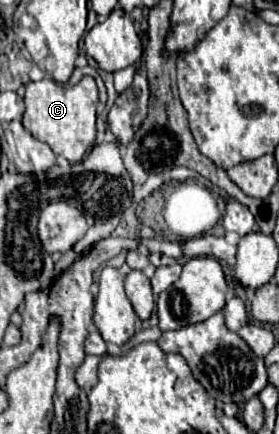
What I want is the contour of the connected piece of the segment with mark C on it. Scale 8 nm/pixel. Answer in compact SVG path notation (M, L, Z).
M82 77L82 81L70 89L62 87L54 79L42 79L26 85L26 111L22 117L22 125L38 139L50 145L56 155L66 157L70 163L82 161L86 149L94 143L96 137L96 101L98 89L92 77Z

